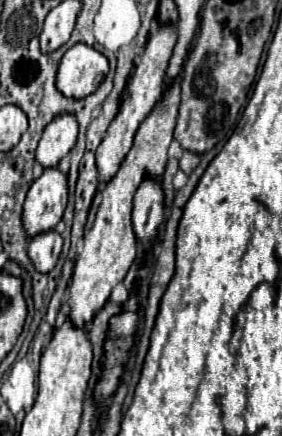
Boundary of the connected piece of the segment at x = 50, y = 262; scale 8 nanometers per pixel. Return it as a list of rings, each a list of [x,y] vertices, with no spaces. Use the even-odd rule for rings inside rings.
[[[47,231],[29,241],[27,253],[39,273],[49,273],[57,263],[61,247],[63,247],[61,235],[57,231]]]

